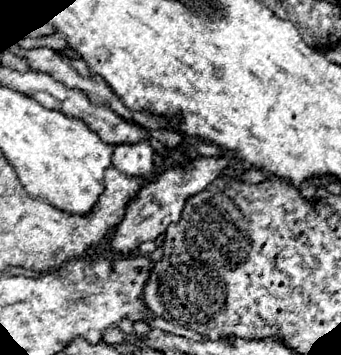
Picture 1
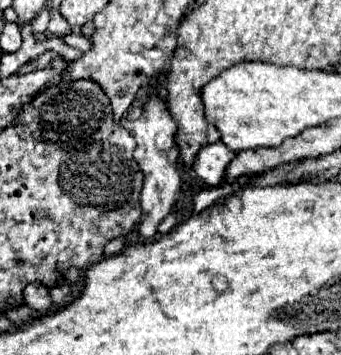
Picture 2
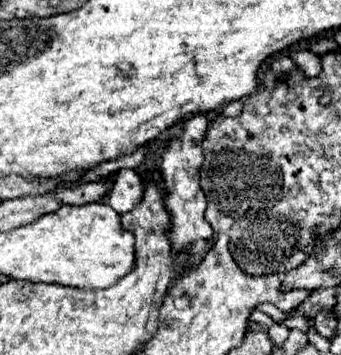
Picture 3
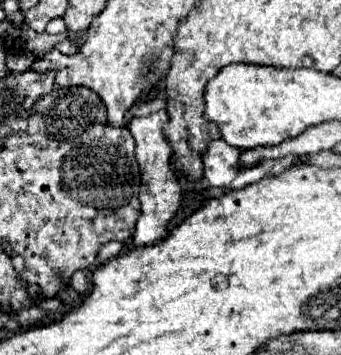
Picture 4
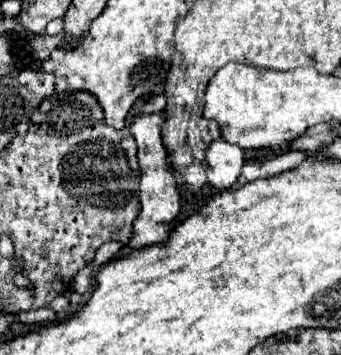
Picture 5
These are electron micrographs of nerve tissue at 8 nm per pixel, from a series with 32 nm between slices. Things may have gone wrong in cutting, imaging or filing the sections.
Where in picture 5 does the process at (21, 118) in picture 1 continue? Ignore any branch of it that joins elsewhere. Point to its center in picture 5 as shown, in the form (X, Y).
(257, 108)

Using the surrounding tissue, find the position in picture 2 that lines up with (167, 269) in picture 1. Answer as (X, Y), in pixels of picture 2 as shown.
(104, 115)

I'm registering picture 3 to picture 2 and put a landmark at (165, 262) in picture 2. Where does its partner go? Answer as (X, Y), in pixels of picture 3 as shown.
(179, 93)

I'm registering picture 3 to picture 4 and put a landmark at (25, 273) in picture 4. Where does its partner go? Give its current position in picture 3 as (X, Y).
(320, 88)

